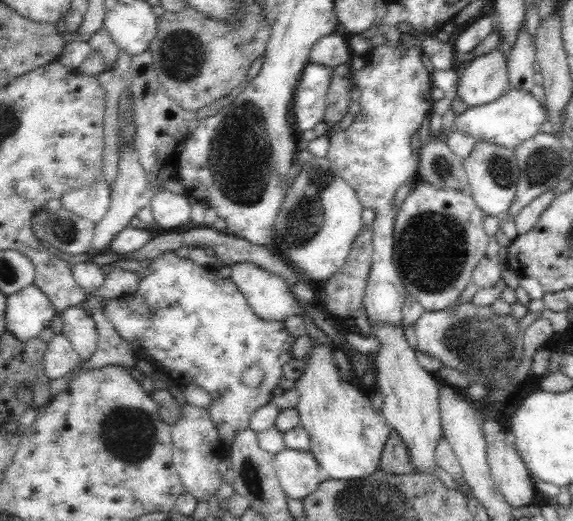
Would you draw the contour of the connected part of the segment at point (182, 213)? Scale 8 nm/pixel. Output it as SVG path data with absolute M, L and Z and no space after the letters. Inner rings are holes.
M160 191L152 198L148 205L155 224L163 231L189 223L191 206L186 199L187 195L178 195L171 191Z

